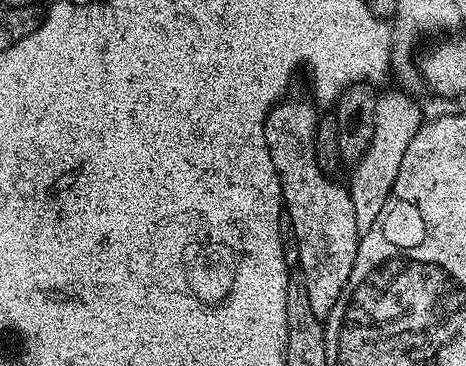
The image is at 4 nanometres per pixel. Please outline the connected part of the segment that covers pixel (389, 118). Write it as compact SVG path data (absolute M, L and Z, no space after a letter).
M382 93L376 103L376 131L372 131L372 143L358 164L353 168L354 175L348 180L352 207L356 207L356 227L359 234L364 234L376 223L376 215L380 215L380 207L388 199L392 187L396 183L396 175L400 175L400 162L404 159L404 151L408 151L408 143L416 135L416 131L424 123L422 109L414 101L409 101L400 93Z

